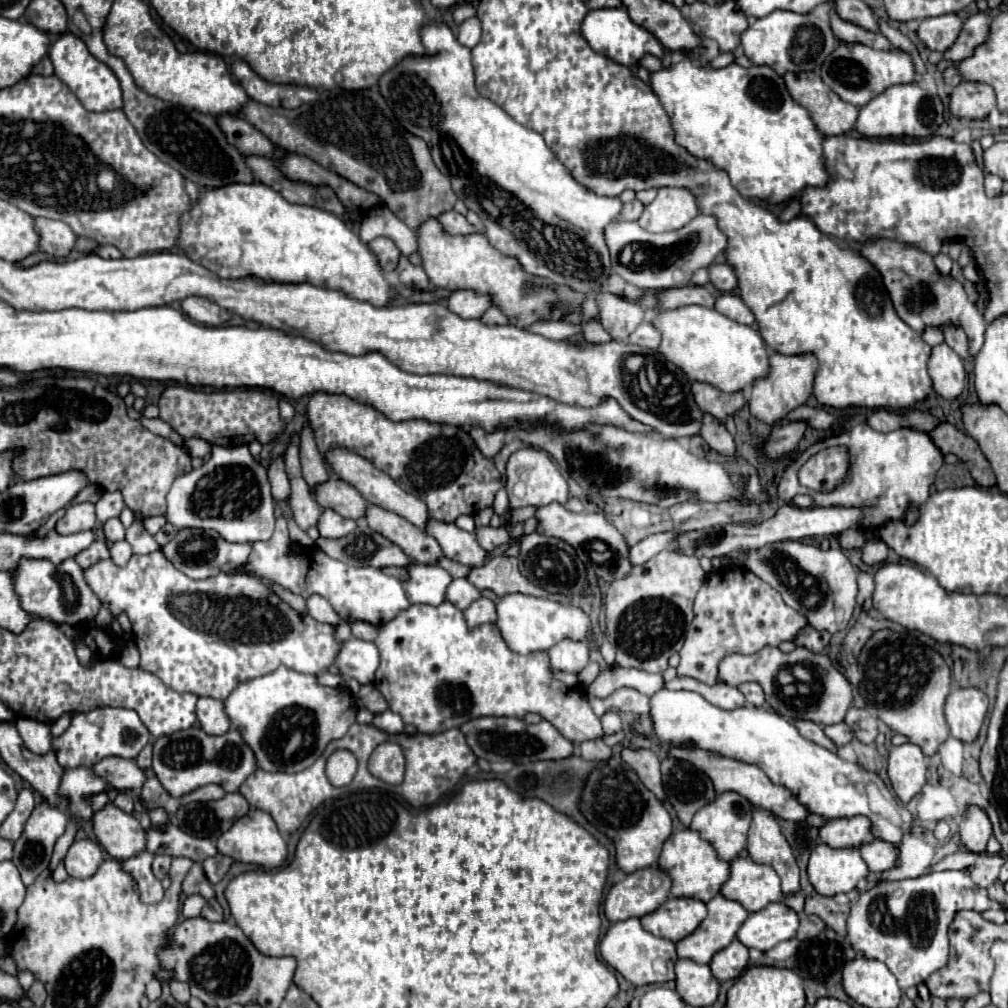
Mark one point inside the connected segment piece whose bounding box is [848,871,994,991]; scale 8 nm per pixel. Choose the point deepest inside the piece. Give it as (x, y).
(913, 944)

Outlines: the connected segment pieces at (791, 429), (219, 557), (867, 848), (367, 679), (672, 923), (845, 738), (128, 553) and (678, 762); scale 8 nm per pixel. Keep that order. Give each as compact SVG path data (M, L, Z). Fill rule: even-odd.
M792 421L792 423L782 423L782 425L774 425L774 429L770 431L768 439L762 445L762 453L768 459L780 459L786 453L794 451L804 435L804 429L808 425L802 421Z
M180 529L174 535L174 539L170 543L162 545L160 549L168 557L168 561L172 561L172 565L176 565L176 569L180 569L184 575L188 575L192 579L208 579L226 569L234 571L234 569L242 567L250 555L250 543L224 541L212 529Z
M874 839L868 845L860 845L858 851L860 851L864 863L868 865L868 869L874 873L882 873L882 871L890 869L898 857L898 849L892 843L884 843L880 839Z
M348 639L340 645L340 653L336 655L334 665L346 679L356 679L358 683L366 685L374 681L374 671L378 669L378 649L374 643L362 639Z
M670 897L656 909L656 913L646 913L640 921L646 931L656 937L664 937L670 941L680 941L690 935L700 921L706 917L706 905L692 897Z
M834 723L834 725L826 725L824 727L824 733L838 745L838 747L842 747L842 745L846 745L846 743L850 743L850 739L854 737L852 735L852 729L848 729L848 725L846 723Z
M116 541L110 545L110 557L118 567L124 567L128 563L128 559L132 557L132 549L126 541Z
M666 757L662 761L662 781L666 801L674 807L684 827L690 825L692 815L698 809L702 809L716 797L710 777L682 759Z

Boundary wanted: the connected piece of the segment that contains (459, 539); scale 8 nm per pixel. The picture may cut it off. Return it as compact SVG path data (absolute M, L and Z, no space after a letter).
M430 519L426 525L426 533L440 543L444 555L452 561L458 561L468 567L484 565L484 561L490 561L488 551L480 549L476 535L462 531L454 523L442 523L442 521Z

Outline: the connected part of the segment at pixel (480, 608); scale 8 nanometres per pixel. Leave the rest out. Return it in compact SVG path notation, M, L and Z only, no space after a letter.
M480 597L474 601L466 611L464 617L468 625L484 625L484 623L496 623L496 603L492 599Z

